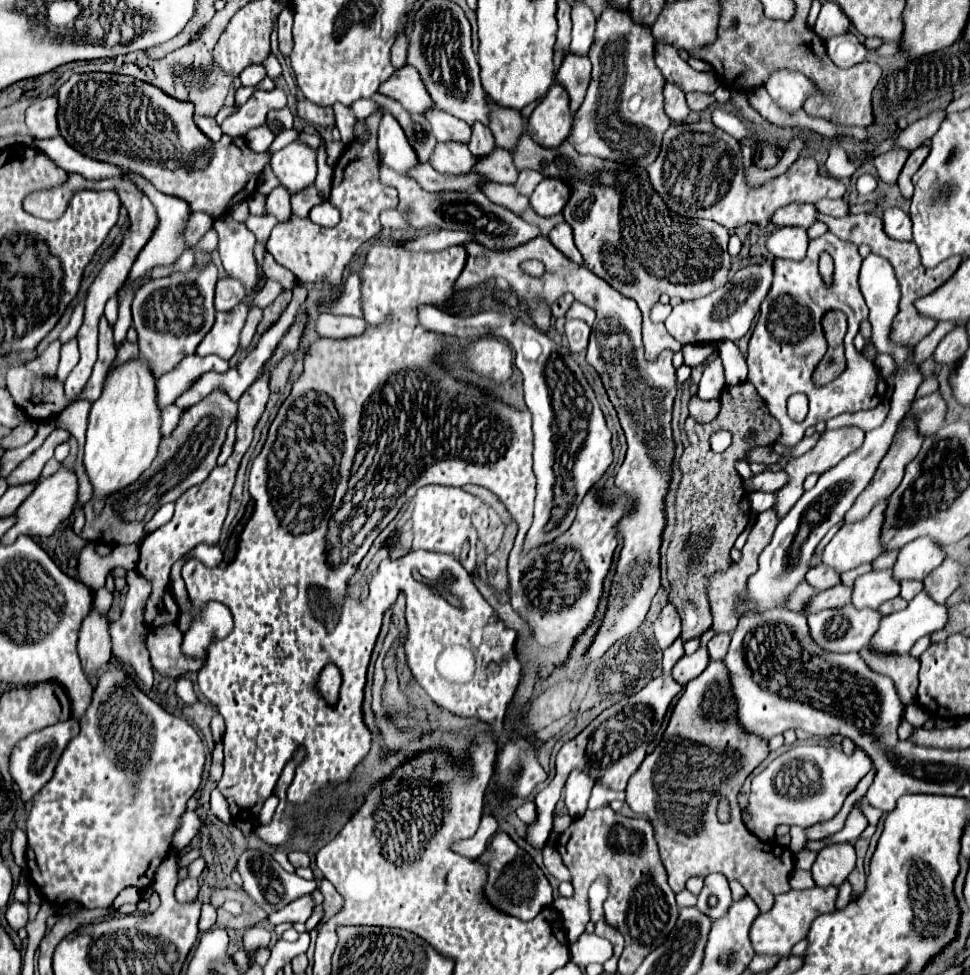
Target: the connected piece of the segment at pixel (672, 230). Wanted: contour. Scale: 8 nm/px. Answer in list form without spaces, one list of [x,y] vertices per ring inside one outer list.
[[[521,134],[511,156],[519,172],[531,168],[543,172],[543,176],[559,176],[573,186],[573,196],[563,208],[563,216],[573,228],[585,266],[619,292],[635,298],[643,312],[643,344],[649,360],[665,348],[677,352],[679,342],[663,324],[649,320],[649,310],[663,292],[701,298],[725,286],[731,268],[727,252],[729,230],[713,220],[685,218],[669,210],[651,186],[645,168],[583,156],[569,142],[549,150],[535,144],[529,134]]]

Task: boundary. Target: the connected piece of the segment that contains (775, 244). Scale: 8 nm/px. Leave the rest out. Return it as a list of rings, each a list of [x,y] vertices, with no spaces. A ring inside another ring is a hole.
[[[795,226],[777,228],[767,240],[767,250],[775,258],[803,260],[803,256],[807,254],[807,246],[809,246],[807,230],[805,228],[795,228]]]

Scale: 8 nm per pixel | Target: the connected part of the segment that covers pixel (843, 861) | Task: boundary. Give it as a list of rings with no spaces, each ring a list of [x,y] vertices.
[[[849,842],[831,844],[817,854],[813,864],[813,880],[817,886],[841,886],[855,868],[855,848]]]

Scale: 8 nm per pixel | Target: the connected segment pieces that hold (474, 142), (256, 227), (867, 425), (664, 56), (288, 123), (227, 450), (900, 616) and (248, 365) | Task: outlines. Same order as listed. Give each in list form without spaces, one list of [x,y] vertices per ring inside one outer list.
[[[475,122],[469,138],[469,150],[473,152],[473,156],[485,156],[487,152],[491,152],[491,148],[495,148],[495,138],[491,136],[491,130],[485,124]]]
[[[251,216],[245,220],[247,228],[257,236],[257,240],[267,246],[267,240],[269,240],[269,234],[273,230],[273,226],[277,224],[275,216]]]
[[[883,400],[883,404],[879,404],[877,408],[873,410],[867,410],[867,412],[857,412],[857,414],[839,414],[835,418],[831,418],[827,422],[827,430],[831,428],[841,428],[841,426],[857,426],[865,432],[881,426],[885,422],[889,414],[889,400]]]
[[[657,42],[657,46],[655,46],[655,62],[657,62],[659,70],[663,72],[663,76],[667,78],[667,82],[677,84],[685,93],[713,94],[720,85],[717,76],[713,72],[697,72],[697,70],[693,70],[679,56],[679,52],[673,46],[665,44],[665,42]]]
[[[287,106],[283,110],[271,110],[269,112],[269,120],[281,120],[283,130],[287,130],[287,128],[293,126],[293,114],[291,114],[291,110]]]
[[[235,428],[227,430],[227,440],[225,440],[223,450],[221,450],[219,458],[217,458],[217,464],[219,464],[219,466],[223,466],[223,464],[225,464],[225,460],[231,456],[231,452],[233,452],[233,444],[235,444]]]
[[[919,592],[905,610],[881,618],[877,632],[871,636],[871,642],[867,644],[867,650],[871,650],[873,654],[905,654],[921,636],[941,630],[945,624],[947,624],[947,608],[933,602],[925,592]]]
[[[297,284],[297,286],[293,288],[293,298],[291,298],[289,306],[285,308],[283,316],[259,338],[257,346],[247,354],[247,358],[245,358],[239,366],[227,370],[225,374],[213,374],[213,380],[217,382],[217,386],[223,388],[223,390],[229,394],[231,400],[237,402],[239,396],[257,380],[257,376],[259,376],[263,364],[271,358],[271,354],[273,354],[273,350],[277,348],[279,340],[283,338],[283,334],[285,334],[285,332],[289,330],[289,326],[293,324],[293,320],[295,320],[295,316],[297,316],[297,310],[299,310],[299,306],[305,302],[305,298],[307,298],[305,286]]]

